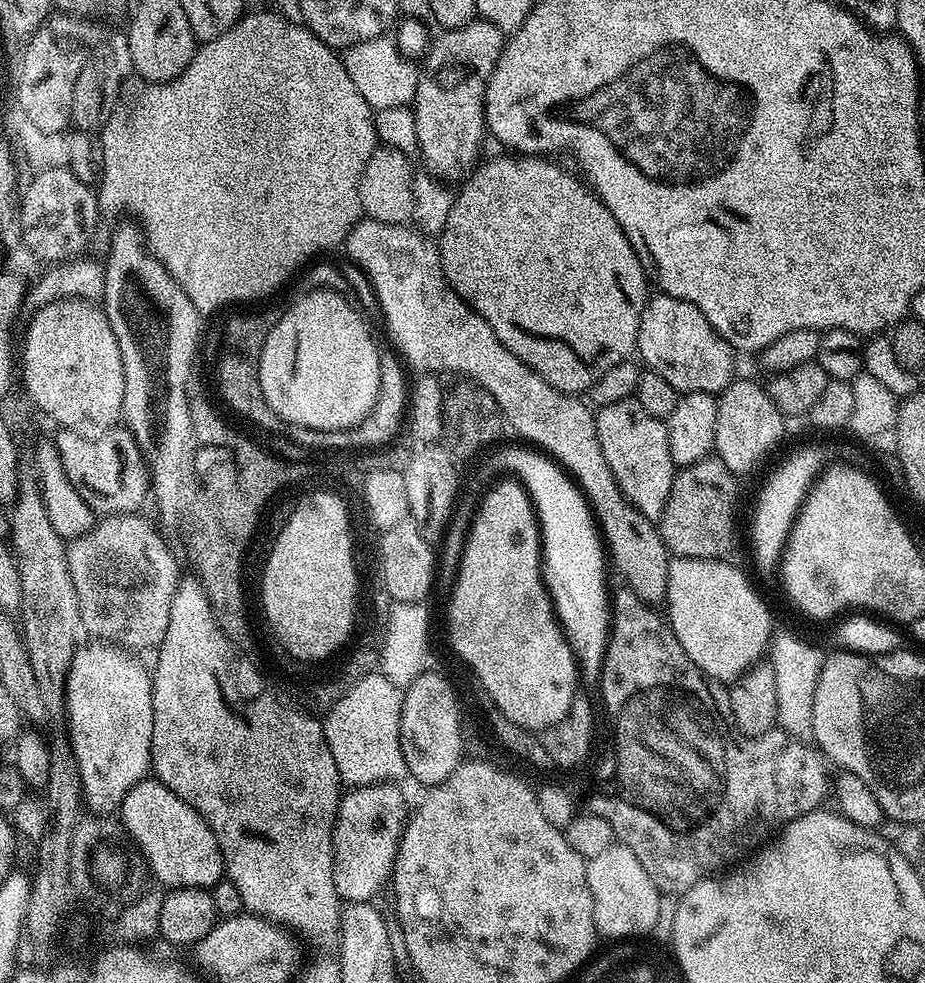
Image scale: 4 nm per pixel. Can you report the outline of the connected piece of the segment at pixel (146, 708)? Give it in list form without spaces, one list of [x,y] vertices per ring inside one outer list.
[[[91,643],[77,647],[64,683],[66,731],[81,761],[94,759],[96,752],[132,752],[132,760],[121,762],[116,781],[85,779],[82,784],[82,800],[87,811],[112,814],[119,809],[133,784],[150,772],[154,734],[152,678],[149,669],[144,669],[131,651],[117,644]]]

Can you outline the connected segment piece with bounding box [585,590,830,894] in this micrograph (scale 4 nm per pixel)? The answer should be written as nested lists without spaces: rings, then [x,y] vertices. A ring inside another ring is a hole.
[[[630,590],[623,591],[618,593],[617,596],[615,593],[610,600],[610,635],[604,654],[602,675],[598,680],[598,686],[604,691],[607,720],[606,722],[604,720],[599,721],[589,729],[588,746],[585,749],[588,757],[593,757],[598,750],[598,737],[600,739],[601,736],[603,742],[606,743],[606,752],[604,759],[597,766],[588,788],[586,804],[589,811],[609,822],[613,837],[625,848],[630,849],[631,853],[638,858],[638,862],[642,862],[642,870],[646,870],[646,874],[650,874],[654,886],[660,889],[661,893],[683,894],[691,890],[700,880],[709,879],[713,874],[727,869],[731,865],[728,863],[746,853],[746,855],[749,855],[752,851],[761,847],[773,837],[773,834],[779,833],[780,829],[789,824],[790,821],[798,819],[799,816],[807,812],[817,811],[830,796],[829,765],[826,763],[825,757],[811,743],[805,742],[799,736],[792,736],[791,733],[785,732],[779,726],[770,729],[765,736],[742,735],[736,729],[736,723],[730,710],[729,689],[724,686],[713,687],[711,683],[707,682],[700,668],[694,666],[694,662],[686,654],[686,650],[682,650],[682,642],[678,642],[678,638],[672,633],[672,625],[661,613],[660,616],[656,613],[659,611],[653,605],[647,604],[642,598],[638,598],[638,594],[634,594]],[[624,736],[636,736],[636,740],[644,740],[644,736],[646,736],[646,744],[652,746],[652,812],[648,812],[648,808],[640,808],[640,804],[636,804],[636,776],[632,776],[632,788],[624,788],[624,780],[620,780],[620,760],[624,760],[624,756],[620,756],[620,740],[624,740]]]

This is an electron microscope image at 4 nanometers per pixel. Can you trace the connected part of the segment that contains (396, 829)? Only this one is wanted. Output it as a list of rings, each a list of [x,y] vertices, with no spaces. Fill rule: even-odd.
[[[385,782],[383,784],[367,784],[361,788],[353,787],[345,791],[340,798],[340,805],[336,811],[336,824],[332,828],[332,865],[334,866],[334,890],[339,894],[341,901],[348,904],[367,904],[375,901],[376,895],[380,892],[380,887],[387,885],[392,878],[392,867],[396,861],[396,851],[400,845],[400,835],[404,833],[405,823],[410,815],[410,808],[404,805],[404,792],[401,785],[396,782]]]

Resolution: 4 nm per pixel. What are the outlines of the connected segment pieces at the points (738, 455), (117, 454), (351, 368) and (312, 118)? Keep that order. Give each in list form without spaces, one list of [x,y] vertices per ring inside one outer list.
[[[733,379],[732,383],[719,393],[716,401],[718,418],[714,426],[714,452],[737,478],[752,472],[776,447],[784,436],[786,417],[774,406],[767,391],[752,380]]]
[[[113,426],[107,430],[96,434],[93,440],[87,440],[80,436],[76,430],[60,430],[54,436],[54,443],[58,454],[62,458],[62,466],[66,470],[66,478],[74,482],[74,490],[82,494],[82,498],[91,506],[93,513],[96,514],[136,514],[150,496],[150,477],[148,466],[144,463],[144,455],[141,454],[139,446],[131,432],[124,426]]]
[[[305,292],[287,309],[281,311],[280,321],[276,323],[270,330],[270,334],[266,338],[266,342],[262,346],[262,350],[258,354],[258,367],[260,370],[260,385],[262,386],[262,394],[266,398],[266,402],[270,402],[270,406],[278,415],[280,415],[285,424],[297,424],[298,426],[306,426],[307,428],[317,428],[323,432],[336,432],[339,428],[352,428],[355,424],[366,419],[370,414],[370,410],[374,406],[374,402],[378,398],[378,390],[380,389],[380,354],[381,349],[376,348],[376,344],[372,341],[372,336],[368,333],[368,328],[364,325],[364,320],[347,304],[345,297],[338,292]]]
[[[252,12],[240,20],[226,34],[213,40],[203,41],[197,47],[194,58],[178,78],[164,84],[137,83],[132,93],[125,95],[112,109],[98,139],[102,150],[104,173],[100,175],[98,199],[101,209],[108,212],[132,211],[144,234],[144,243],[149,252],[182,286],[186,298],[194,304],[197,312],[207,314],[223,304],[235,300],[256,300],[268,296],[303,260],[311,261],[315,252],[323,248],[343,245],[356,221],[361,219],[360,179],[370,154],[378,147],[376,138],[376,117],[374,110],[358,94],[350,74],[346,74],[343,59],[327,44],[323,44],[303,23],[295,24],[275,12]]]

